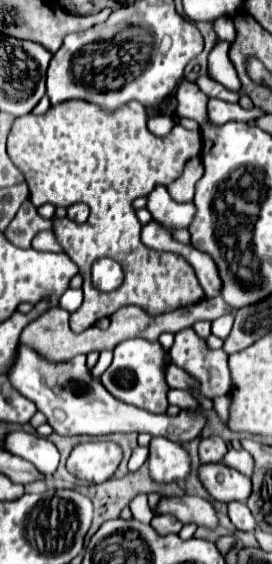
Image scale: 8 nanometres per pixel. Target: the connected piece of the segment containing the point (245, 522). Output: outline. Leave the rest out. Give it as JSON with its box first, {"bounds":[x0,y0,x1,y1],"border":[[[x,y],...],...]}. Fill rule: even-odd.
{"bounds":[228,500,256,530],"border":[[[236,500],[228,502],[228,516],[238,530],[254,530],[256,528],[256,520],[252,518],[252,514],[244,502],[236,502]]]}

